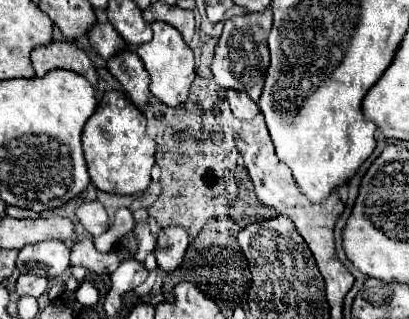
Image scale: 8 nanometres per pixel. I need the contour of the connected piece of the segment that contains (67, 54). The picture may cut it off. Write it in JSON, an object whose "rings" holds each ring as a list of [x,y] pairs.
{"rings":[[[63,40],[63,42],[53,42],[53,46],[35,48],[31,54],[31,62],[33,62],[35,74],[39,78],[45,76],[49,70],[65,68],[65,70],[73,70],[73,72],[85,76],[91,86],[97,86],[97,72],[93,68],[91,60],[87,58],[87,54],[83,50],[79,50],[71,42]]]}

